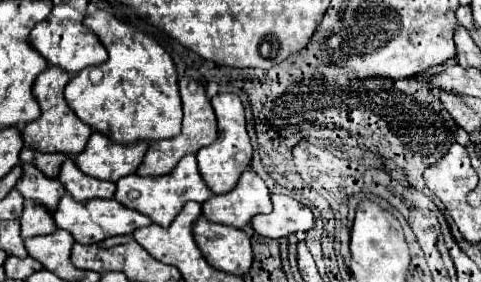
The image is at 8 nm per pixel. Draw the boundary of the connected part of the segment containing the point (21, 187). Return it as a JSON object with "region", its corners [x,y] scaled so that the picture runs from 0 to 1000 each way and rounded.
{"region":[[[64,578],[44,585],[48,585],[48,628],[35,649],[35,677],[48,691],[48,706],[69,706],[94,727],[102,748],[114,748],[123,706],[135,691],[131,649],[123,635],[98,628]]]}

